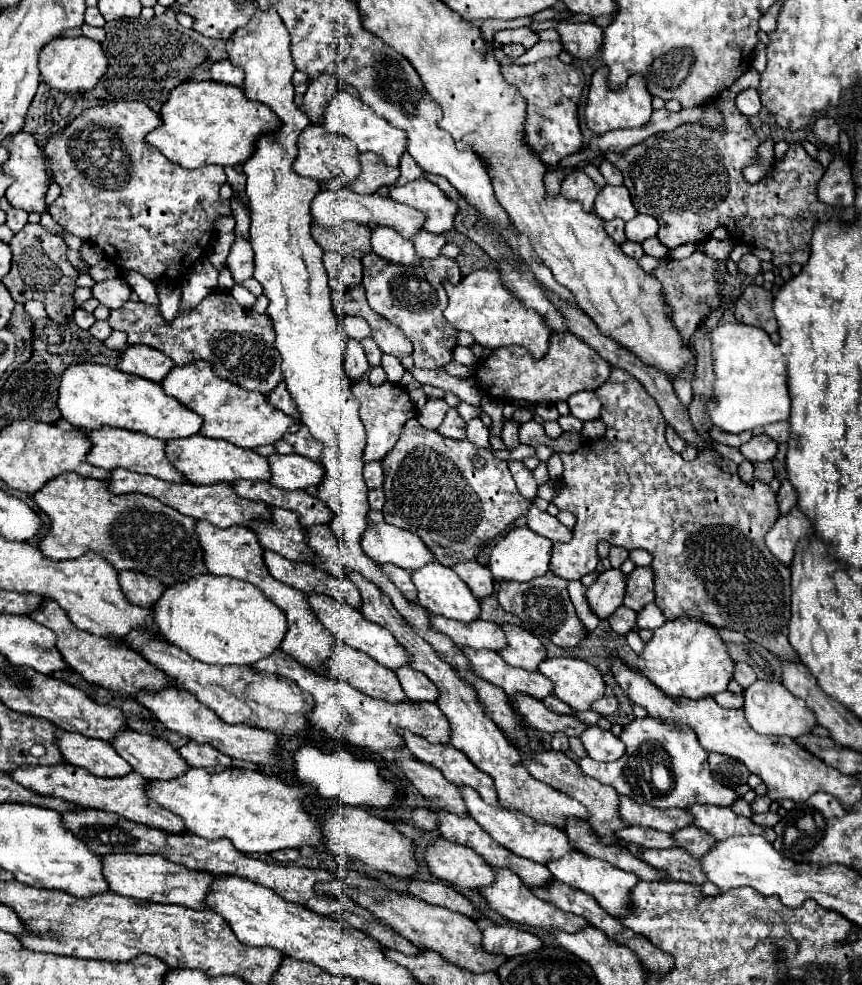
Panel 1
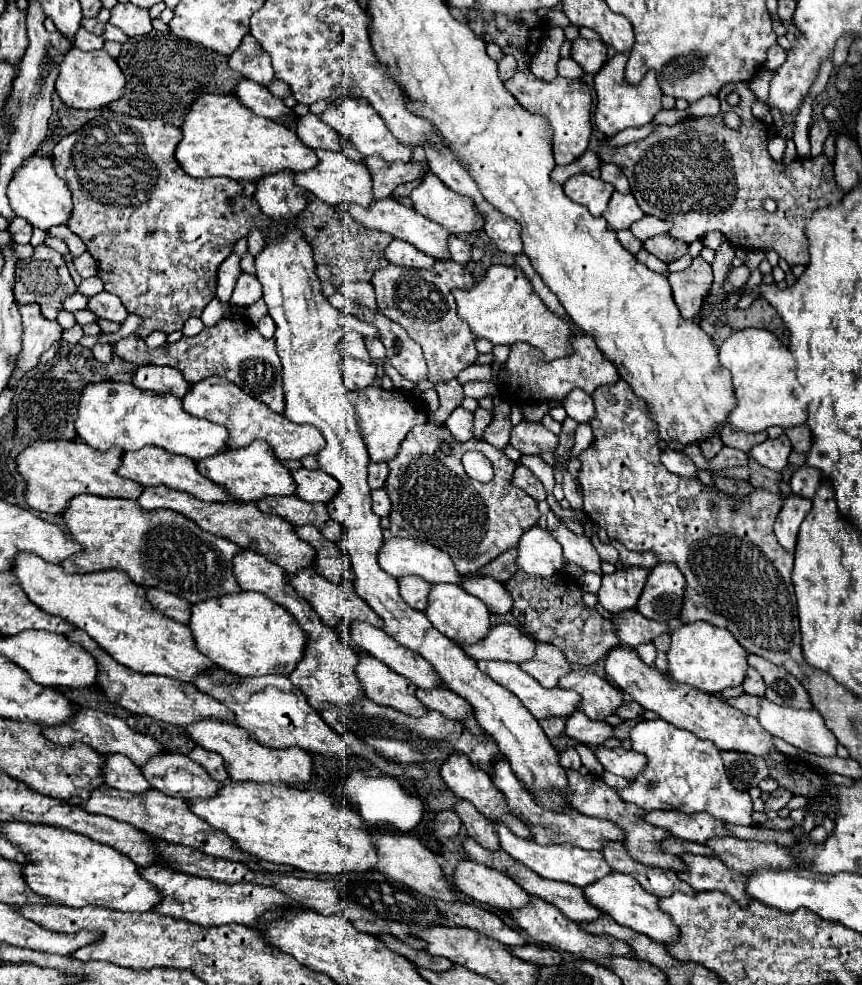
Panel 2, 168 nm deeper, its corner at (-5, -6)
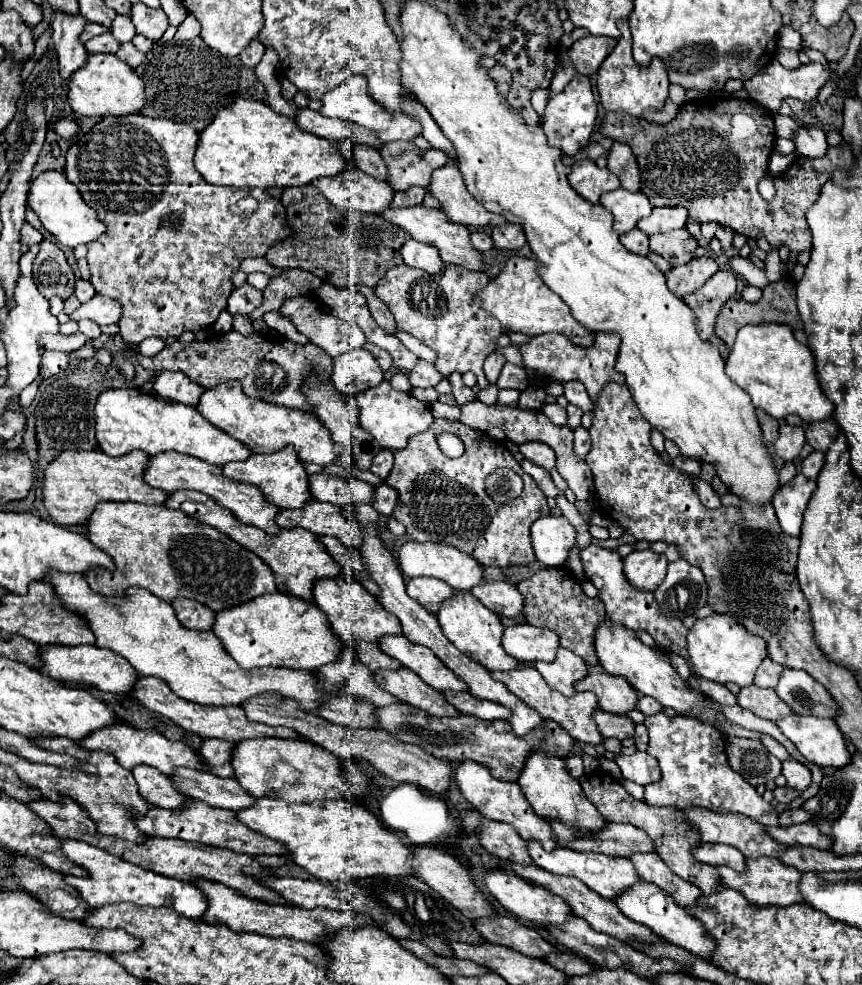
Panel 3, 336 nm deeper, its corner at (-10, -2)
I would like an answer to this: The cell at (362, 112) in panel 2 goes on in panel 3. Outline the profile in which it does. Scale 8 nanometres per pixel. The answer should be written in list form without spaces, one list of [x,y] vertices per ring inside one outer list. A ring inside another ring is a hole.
[[[352,75],[348,81],[344,81],[342,85],[334,87],[332,91],[328,91],[328,95],[324,95],[322,103],[324,103],[322,109],[320,109],[322,115],[332,117],[332,119],[358,123],[358,125],[374,131],[376,137],[382,143],[388,143],[388,141],[412,141],[422,131],[420,123],[414,121],[412,117],[408,117],[406,113],[390,115],[388,111],[384,111],[384,107],[380,107],[376,101],[372,101],[370,95],[368,95],[368,89],[366,89],[366,79],[362,75]]]

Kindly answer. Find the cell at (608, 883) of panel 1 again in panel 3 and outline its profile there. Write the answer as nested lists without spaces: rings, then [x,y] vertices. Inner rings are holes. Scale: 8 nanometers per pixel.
[[[636,881],[632,887],[624,889],[620,895],[614,897],[614,903],[618,905],[618,909],[632,921],[646,925],[652,933],[656,933],[658,937],[698,955],[698,957],[708,957],[714,951],[714,941],[706,935],[702,923],[698,919],[694,919],[692,915],[688,915],[680,905],[676,905],[664,891],[660,891],[660,887],[646,883],[646,881]]]

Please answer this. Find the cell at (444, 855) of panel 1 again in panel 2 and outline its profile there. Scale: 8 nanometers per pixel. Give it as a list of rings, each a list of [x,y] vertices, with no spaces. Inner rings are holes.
[[[471,859],[457,865],[453,883],[467,897],[503,911],[519,911],[529,905],[529,893],[511,877]]]

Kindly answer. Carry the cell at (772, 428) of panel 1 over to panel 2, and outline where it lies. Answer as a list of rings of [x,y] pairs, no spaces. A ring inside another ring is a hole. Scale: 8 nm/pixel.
[[[799,425],[799,427],[785,429],[785,433],[791,439],[791,445],[793,445],[795,451],[809,453],[809,449],[813,445],[813,435],[811,435],[811,429],[807,425]]]

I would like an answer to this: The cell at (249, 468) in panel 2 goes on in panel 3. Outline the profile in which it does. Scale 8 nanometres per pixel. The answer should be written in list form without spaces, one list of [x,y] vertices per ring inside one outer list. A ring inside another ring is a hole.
[[[282,447],[280,451],[274,453],[252,453],[246,461],[226,463],[222,467],[222,473],[232,481],[256,485],[264,493],[264,497],[268,497],[268,501],[280,509],[302,507],[306,501],[312,499],[308,493],[308,473],[304,471],[302,463],[296,459],[294,447]]]

